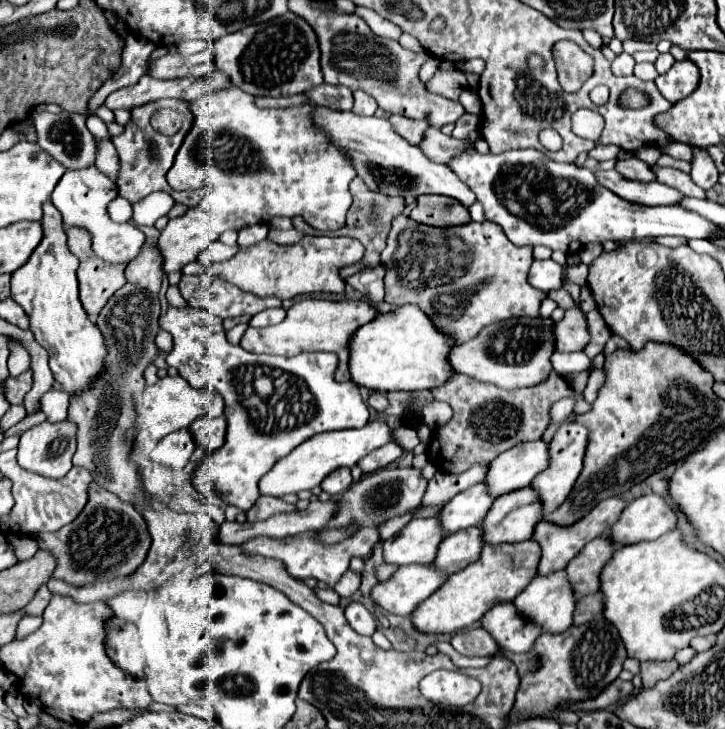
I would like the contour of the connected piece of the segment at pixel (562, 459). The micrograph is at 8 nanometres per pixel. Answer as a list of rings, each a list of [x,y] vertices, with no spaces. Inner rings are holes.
[[[564,422],[550,446],[548,446],[548,452],[550,452],[550,464],[546,470],[542,470],[530,484],[530,488],[536,490],[536,494],[540,496],[540,504],[542,504],[542,510],[548,514],[548,512],[554,512],[570,494],[580,470],[582,470],[582,458],[584,458],[584,448],[586,448],[586,440],[588,440],[588,430],[576,422]]]

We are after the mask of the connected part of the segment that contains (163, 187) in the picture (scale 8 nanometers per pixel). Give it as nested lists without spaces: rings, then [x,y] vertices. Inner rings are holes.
[[[156,100],[152,104],[144,104],[140,108],[134,108],[132,110],[132,122],[126,126],[124,134],[122,136],[116,136],[112,138],[116,150],[118,150],[118,156],[120,156],[120,176],[116,180],[116,188],[118,188],[118,194],[122,198],[126,198],[130,204],[136,204],[140,202],[142,198],[146,198],[148,194],[152,192],[166,192],[174,198],[176,204],[184,204],[188,208],[194,208],[202,196],[204,196],[204,190],[198,190],[198,192],[176,192],[168,186],[166,182],[166,172],[172,168],[172,162],[174,162],[174,156],[178,152],[187,132],[192,127],[193,114],[188,110],[188,104],[182,102],[182,100]],[[160,108],[170,108],[170,110],[178,110],[180,114],[183,114],[183,122],[180,130],[172,136],[165,136],[158,134],[152,126],[150,126],[150,118],[156,110]]]

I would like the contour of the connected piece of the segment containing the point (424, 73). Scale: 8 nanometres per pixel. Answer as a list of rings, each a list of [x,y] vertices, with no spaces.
[[[428,54],[426,64],[422,66],[422,70],[419,72],[420,82],[422,82],[422,84],[426,84],[426,82],[434,76],[434,72],[436,72],[436,70],[438,70],[438,60],[436,60],[434,56]]]

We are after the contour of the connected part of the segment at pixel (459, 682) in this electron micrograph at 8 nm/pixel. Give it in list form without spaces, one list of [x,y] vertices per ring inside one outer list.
[[[436,670],[422,678],[420,692],[436,704],[468,704],[468,696],[476,696],[480,692],[480,684],[462,672]]]

